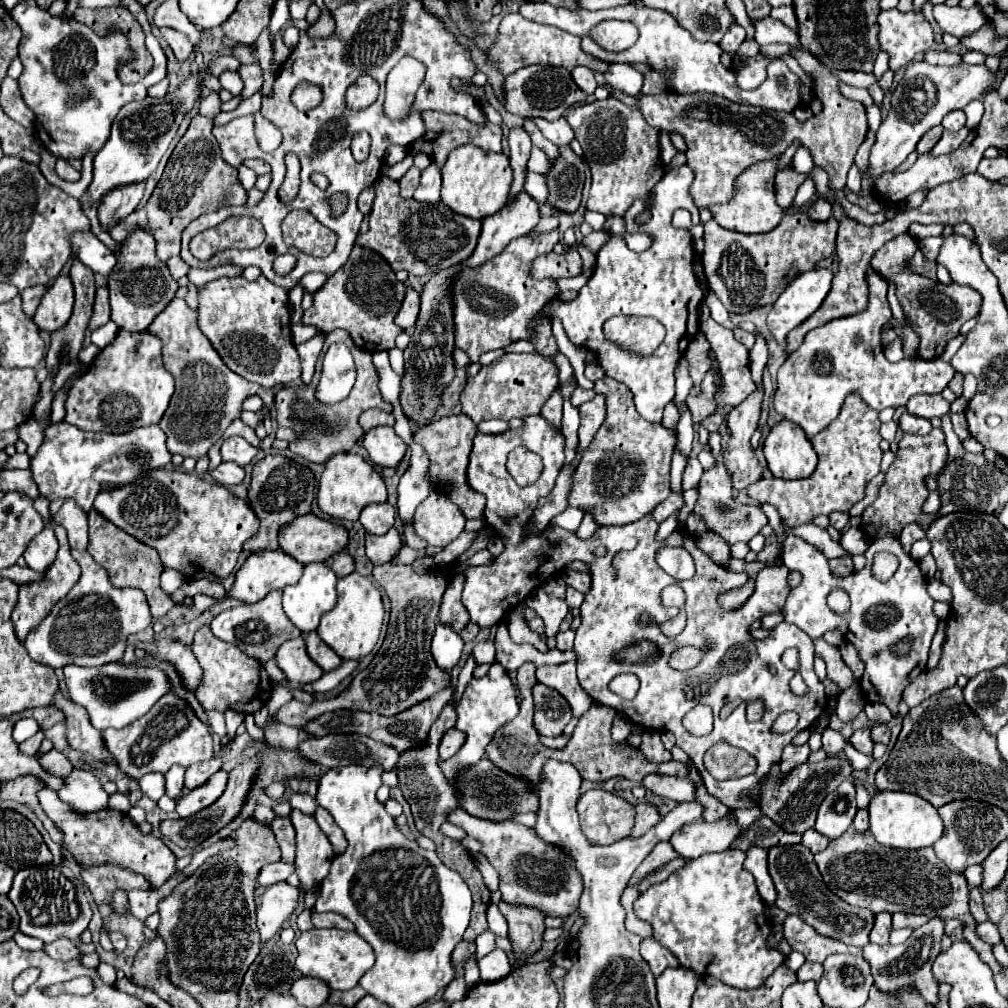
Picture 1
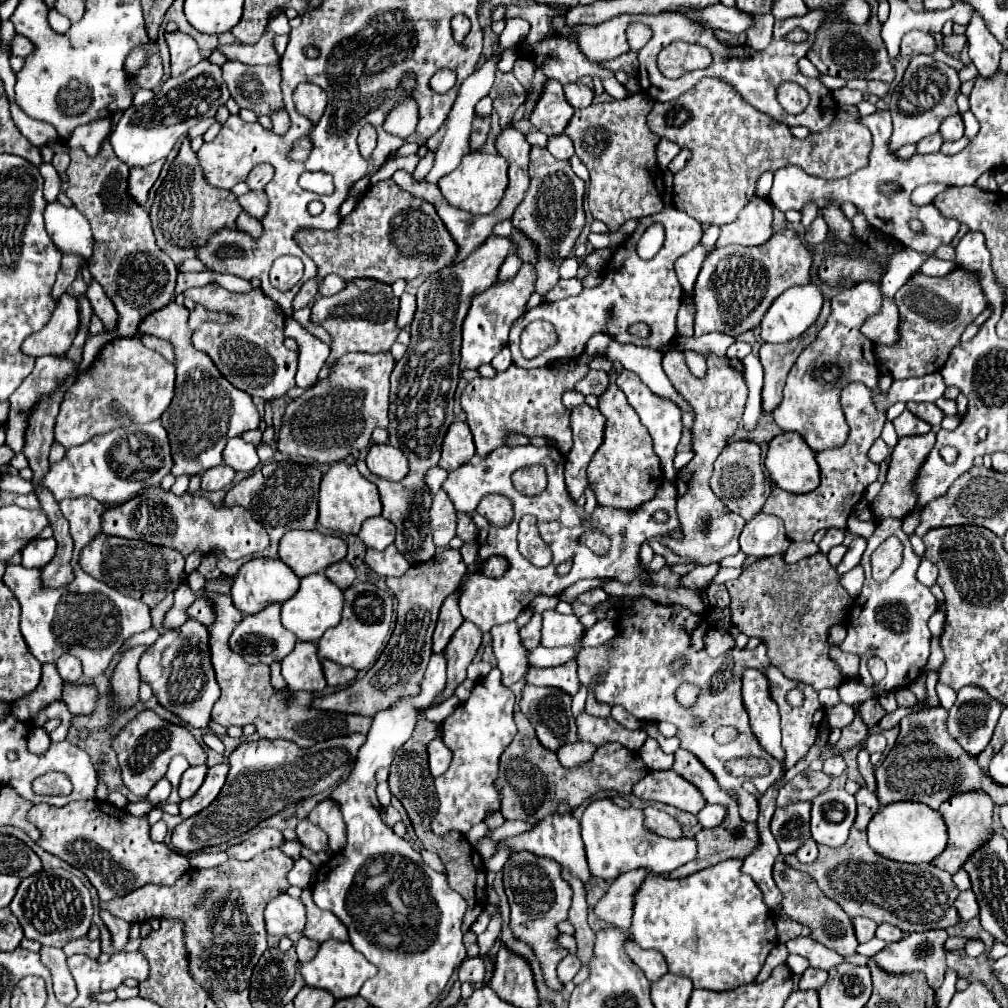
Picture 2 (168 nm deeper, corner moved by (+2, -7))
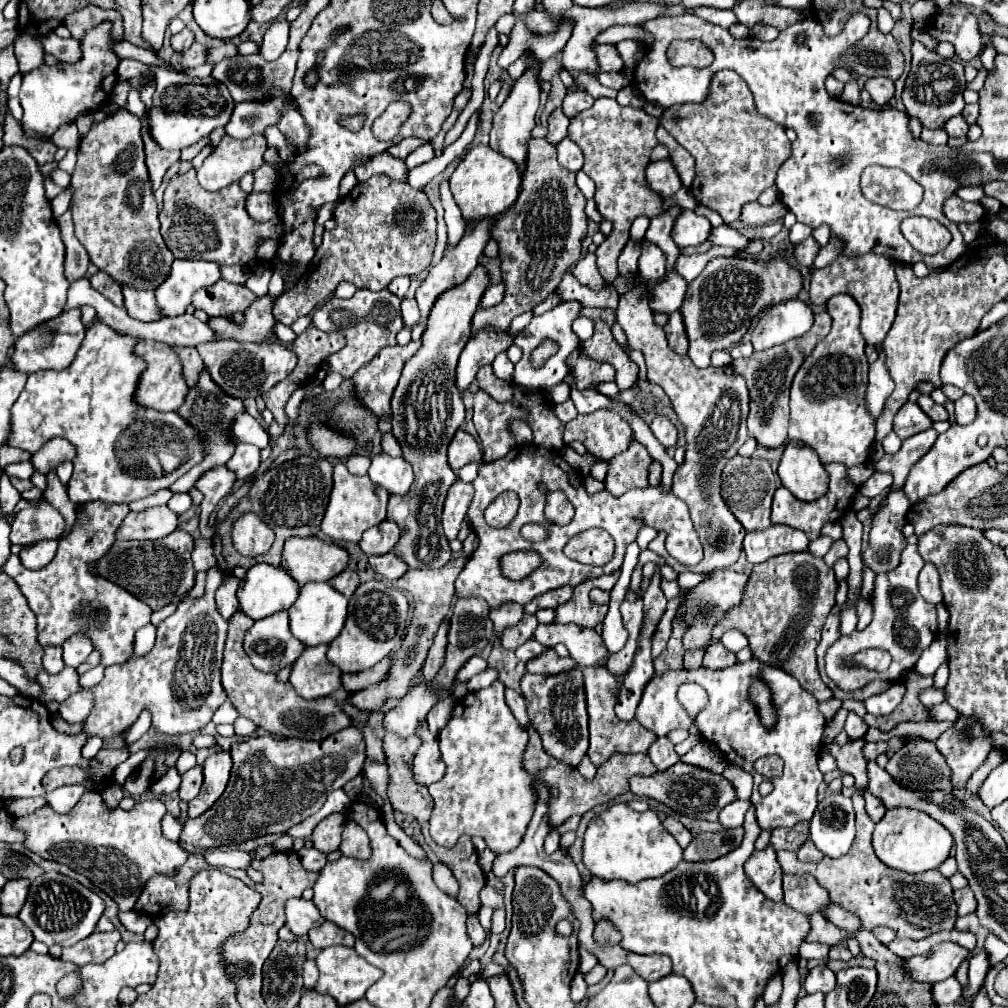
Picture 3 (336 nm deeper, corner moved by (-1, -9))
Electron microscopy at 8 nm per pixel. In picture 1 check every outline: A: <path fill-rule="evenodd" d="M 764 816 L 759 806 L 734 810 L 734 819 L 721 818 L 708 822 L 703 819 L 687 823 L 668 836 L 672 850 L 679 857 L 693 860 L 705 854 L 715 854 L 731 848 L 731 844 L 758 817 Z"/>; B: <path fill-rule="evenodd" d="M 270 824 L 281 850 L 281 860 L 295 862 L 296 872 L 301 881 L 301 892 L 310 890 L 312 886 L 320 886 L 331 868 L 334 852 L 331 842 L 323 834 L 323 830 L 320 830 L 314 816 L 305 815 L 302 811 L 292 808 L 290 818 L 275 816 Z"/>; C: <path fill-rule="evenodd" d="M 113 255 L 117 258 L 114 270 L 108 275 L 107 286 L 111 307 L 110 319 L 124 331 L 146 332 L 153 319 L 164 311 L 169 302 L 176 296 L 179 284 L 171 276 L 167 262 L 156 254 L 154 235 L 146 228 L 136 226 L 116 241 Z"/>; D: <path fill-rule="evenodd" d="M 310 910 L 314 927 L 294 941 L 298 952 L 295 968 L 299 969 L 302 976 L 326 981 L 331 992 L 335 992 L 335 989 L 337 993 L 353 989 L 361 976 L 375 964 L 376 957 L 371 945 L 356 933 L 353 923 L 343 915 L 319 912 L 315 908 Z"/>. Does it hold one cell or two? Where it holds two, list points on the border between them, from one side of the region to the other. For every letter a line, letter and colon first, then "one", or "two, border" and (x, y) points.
A: one
B: two, border (290, 818), (295, 832), (294, 861)
C: one
D: two, border (314, 927), (334, 927), (355, 932)

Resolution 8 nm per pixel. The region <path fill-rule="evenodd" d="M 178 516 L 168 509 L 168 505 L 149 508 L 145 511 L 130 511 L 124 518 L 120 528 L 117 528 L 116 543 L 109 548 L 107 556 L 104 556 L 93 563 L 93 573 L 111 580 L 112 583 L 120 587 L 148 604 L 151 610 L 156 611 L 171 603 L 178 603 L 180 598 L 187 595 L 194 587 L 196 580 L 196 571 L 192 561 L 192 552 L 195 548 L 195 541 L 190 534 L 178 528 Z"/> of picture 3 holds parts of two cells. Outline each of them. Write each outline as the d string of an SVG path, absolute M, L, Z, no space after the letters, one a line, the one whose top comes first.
M168 505L149 508L145 511L130 511L117 528L116 541L158 540L174 532L178 528L178 516L168 509Z
M180 528L158 540L117 541L109 548L107 556L93 563L93 573L111 580L148 604L156 611L171 603L178 603L194 587L196 571L192 561L195 541Z

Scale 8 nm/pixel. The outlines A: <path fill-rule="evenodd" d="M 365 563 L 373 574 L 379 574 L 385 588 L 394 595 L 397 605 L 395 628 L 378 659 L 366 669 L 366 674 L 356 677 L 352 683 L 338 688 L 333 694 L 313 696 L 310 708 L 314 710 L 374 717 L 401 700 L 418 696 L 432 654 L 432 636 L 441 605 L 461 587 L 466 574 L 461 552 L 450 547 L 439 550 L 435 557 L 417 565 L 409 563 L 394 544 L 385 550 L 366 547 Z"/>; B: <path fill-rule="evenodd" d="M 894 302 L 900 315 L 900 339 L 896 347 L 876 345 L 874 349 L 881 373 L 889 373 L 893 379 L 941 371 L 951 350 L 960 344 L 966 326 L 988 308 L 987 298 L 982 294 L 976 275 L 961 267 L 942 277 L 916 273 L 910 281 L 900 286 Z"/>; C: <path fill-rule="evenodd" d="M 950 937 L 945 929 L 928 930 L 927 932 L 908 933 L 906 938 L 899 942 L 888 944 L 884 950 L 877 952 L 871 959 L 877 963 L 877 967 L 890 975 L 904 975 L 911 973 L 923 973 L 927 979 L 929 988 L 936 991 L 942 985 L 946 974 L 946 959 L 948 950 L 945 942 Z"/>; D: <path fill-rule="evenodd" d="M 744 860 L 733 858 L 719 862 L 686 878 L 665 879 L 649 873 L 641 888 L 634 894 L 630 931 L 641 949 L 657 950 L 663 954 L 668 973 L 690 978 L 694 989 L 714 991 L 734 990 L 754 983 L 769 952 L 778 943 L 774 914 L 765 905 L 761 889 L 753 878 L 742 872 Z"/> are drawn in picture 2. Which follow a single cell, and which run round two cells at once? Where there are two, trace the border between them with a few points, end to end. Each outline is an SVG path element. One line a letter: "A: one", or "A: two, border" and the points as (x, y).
A: two, border (411, 564), (402, 574), (387, 576), (382, 580)
B: one
C: one
D: one

